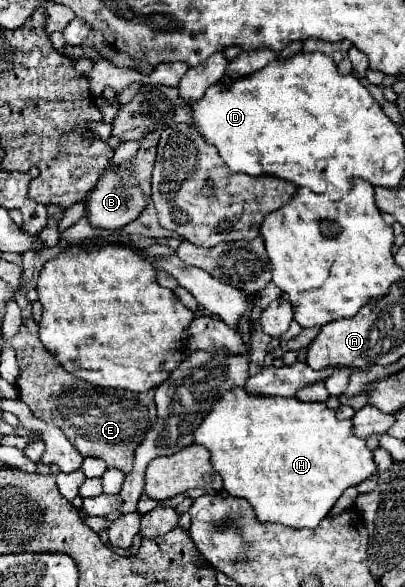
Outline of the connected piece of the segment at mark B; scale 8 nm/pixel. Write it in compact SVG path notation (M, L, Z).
M103 169L95 187L87 193L85 207L87 207L89 223L97 229L109 229L109 231L115 231L125 227L127 223L133 223L147 207L147 199L137 185L139 181L133 175L123 175L121 179L121 175L113 175L113 169Z

